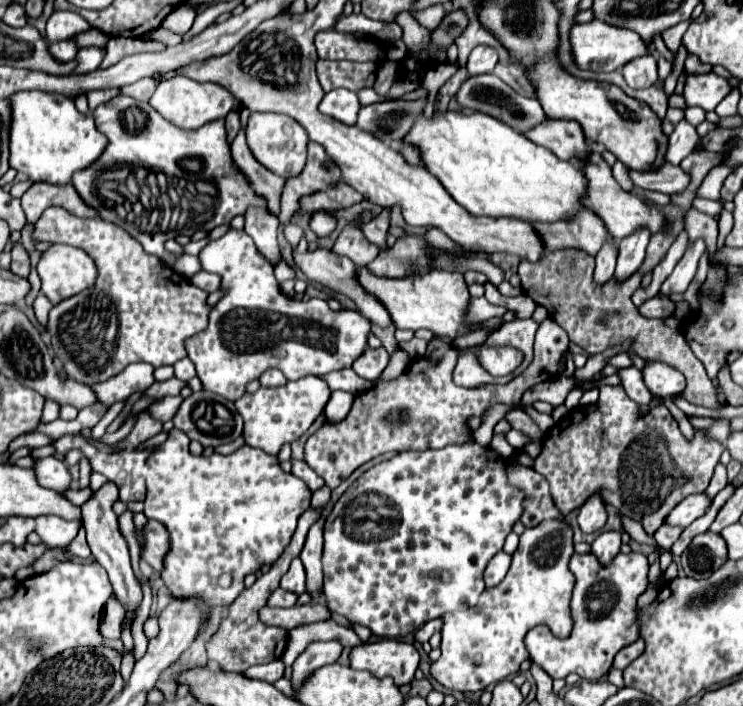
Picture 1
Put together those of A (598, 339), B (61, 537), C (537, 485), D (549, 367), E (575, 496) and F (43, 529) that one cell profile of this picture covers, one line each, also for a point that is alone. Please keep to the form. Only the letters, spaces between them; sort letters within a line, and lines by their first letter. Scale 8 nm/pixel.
A
B F
C
D
E

